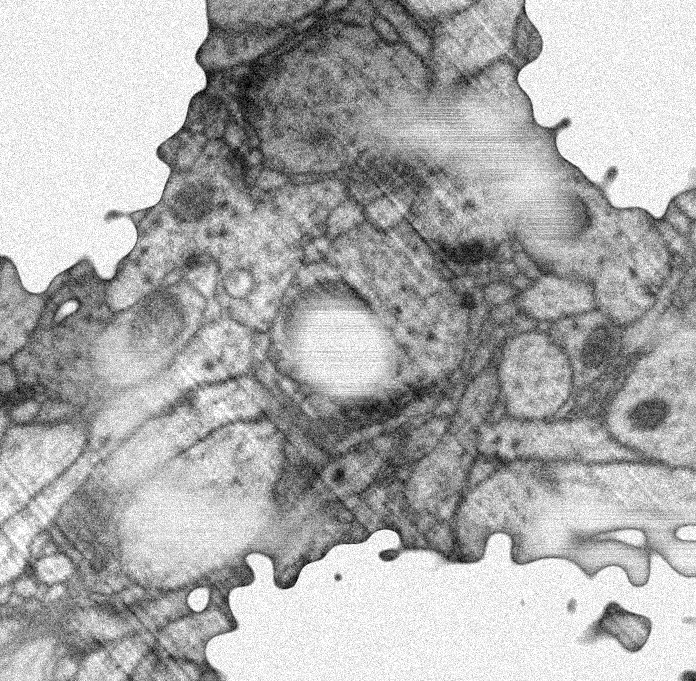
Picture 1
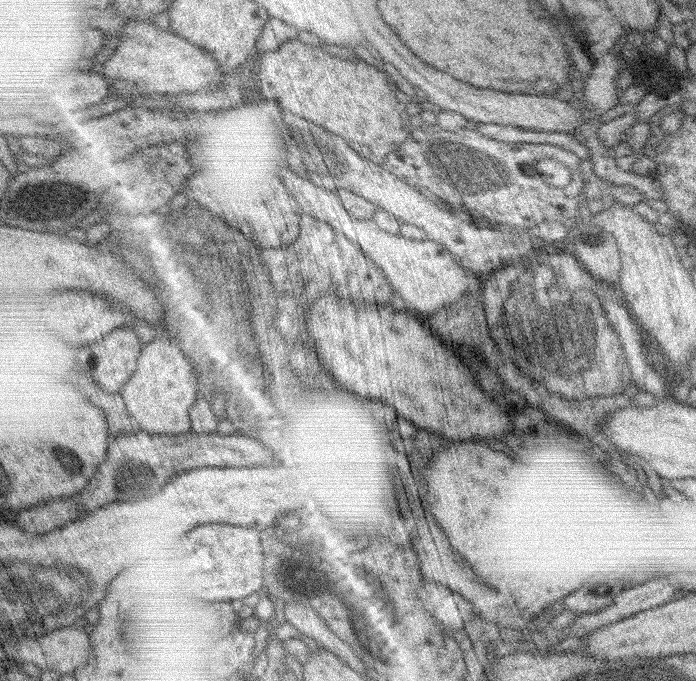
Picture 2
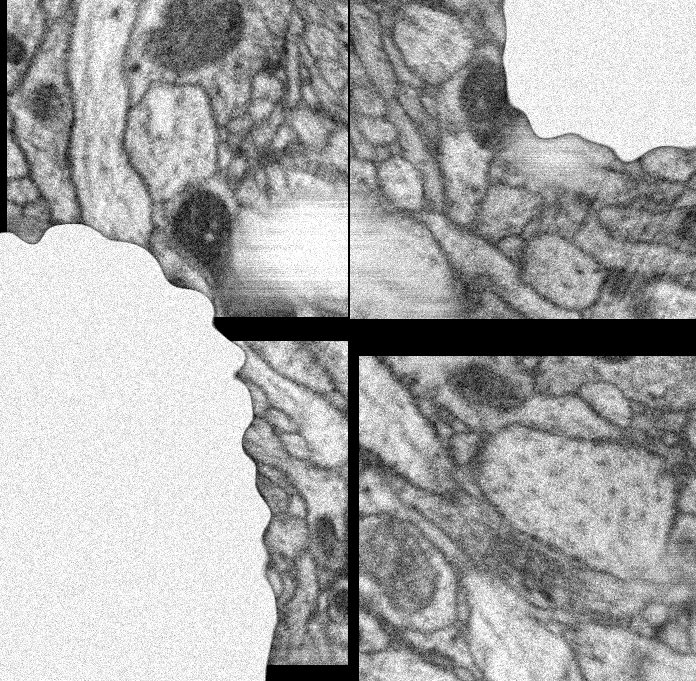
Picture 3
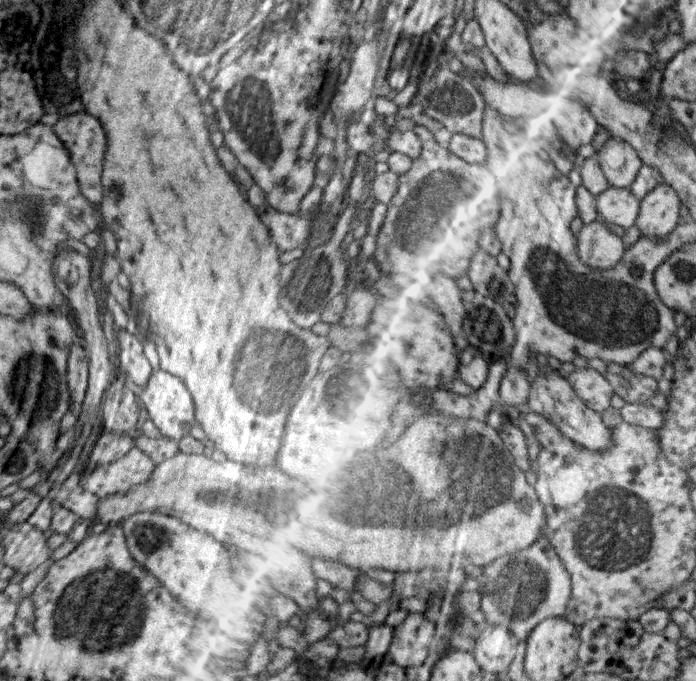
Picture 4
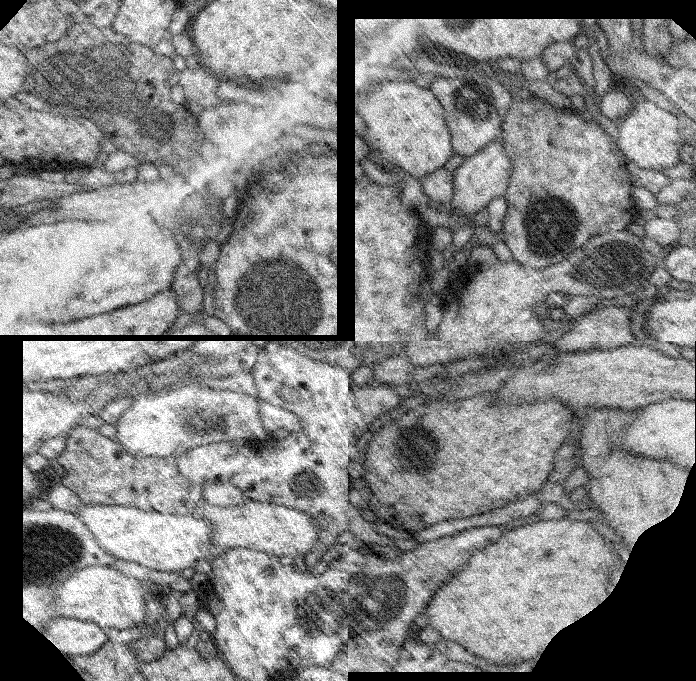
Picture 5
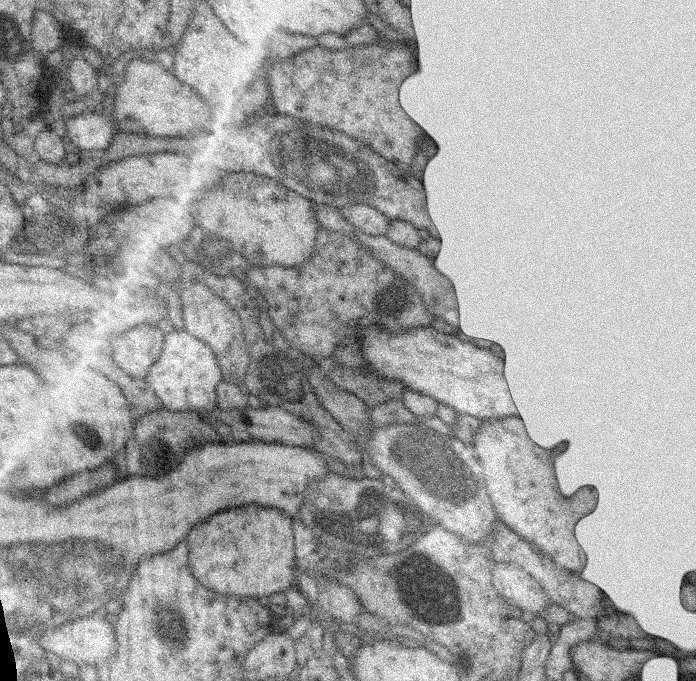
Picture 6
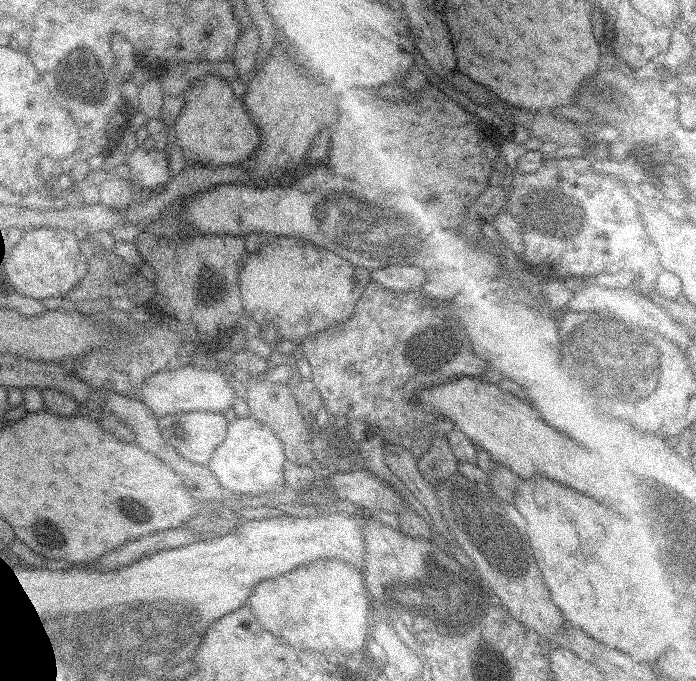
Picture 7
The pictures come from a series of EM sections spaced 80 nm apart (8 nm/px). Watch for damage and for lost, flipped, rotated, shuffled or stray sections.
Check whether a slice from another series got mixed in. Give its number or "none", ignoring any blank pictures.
4

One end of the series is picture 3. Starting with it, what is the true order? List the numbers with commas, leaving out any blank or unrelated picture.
3, 2, 6, 7, 1, 5

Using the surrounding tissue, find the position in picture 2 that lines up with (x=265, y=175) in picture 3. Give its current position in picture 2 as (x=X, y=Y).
(x=275, y=637)

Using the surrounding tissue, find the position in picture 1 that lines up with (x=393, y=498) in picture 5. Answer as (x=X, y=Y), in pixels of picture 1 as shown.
(x=263, y=115)

